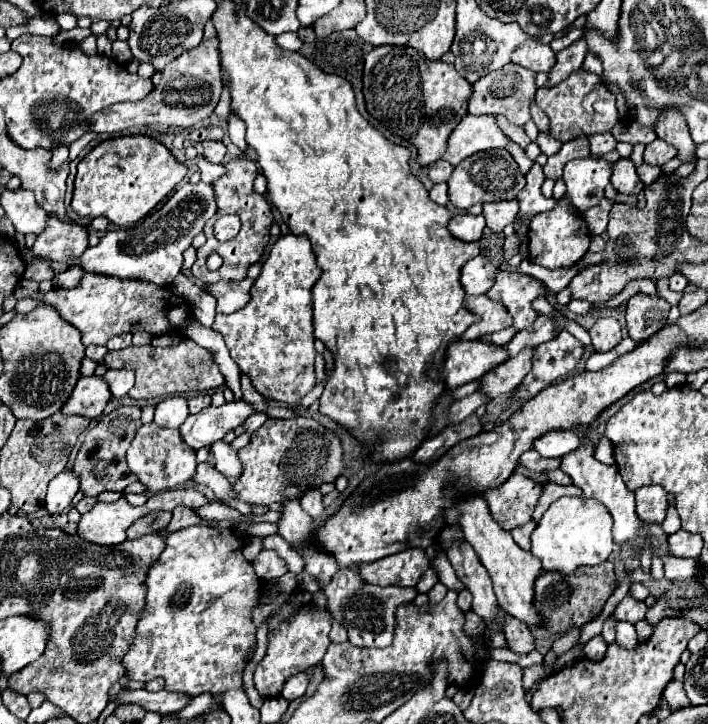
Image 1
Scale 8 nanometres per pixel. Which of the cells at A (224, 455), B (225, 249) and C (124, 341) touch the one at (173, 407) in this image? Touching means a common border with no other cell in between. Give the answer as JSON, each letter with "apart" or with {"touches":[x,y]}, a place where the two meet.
{"A":"apart","B":"apart","C":"apart"}

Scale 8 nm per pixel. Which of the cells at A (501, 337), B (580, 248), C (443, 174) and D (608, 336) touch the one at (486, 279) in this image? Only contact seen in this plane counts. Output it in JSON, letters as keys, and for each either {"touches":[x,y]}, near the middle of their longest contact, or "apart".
{"A":"apart","B":"apart","C":"apart","D":"apart"}

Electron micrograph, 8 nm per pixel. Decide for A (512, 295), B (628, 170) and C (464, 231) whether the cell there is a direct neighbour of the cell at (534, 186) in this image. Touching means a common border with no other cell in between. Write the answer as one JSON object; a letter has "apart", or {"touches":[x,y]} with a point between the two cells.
{"A":"apart","B":"apart","C":"apart"}

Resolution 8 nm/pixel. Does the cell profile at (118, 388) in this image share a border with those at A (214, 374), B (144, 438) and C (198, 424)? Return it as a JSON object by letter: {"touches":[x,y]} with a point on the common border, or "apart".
{"A":{"touches":[131,371]},"B":"apart","C":"apart"}

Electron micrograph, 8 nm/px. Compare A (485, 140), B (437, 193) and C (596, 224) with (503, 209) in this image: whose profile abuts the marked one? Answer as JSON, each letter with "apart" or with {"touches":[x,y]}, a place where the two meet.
{"A":"apart","B":"apart","C":"apart"}

